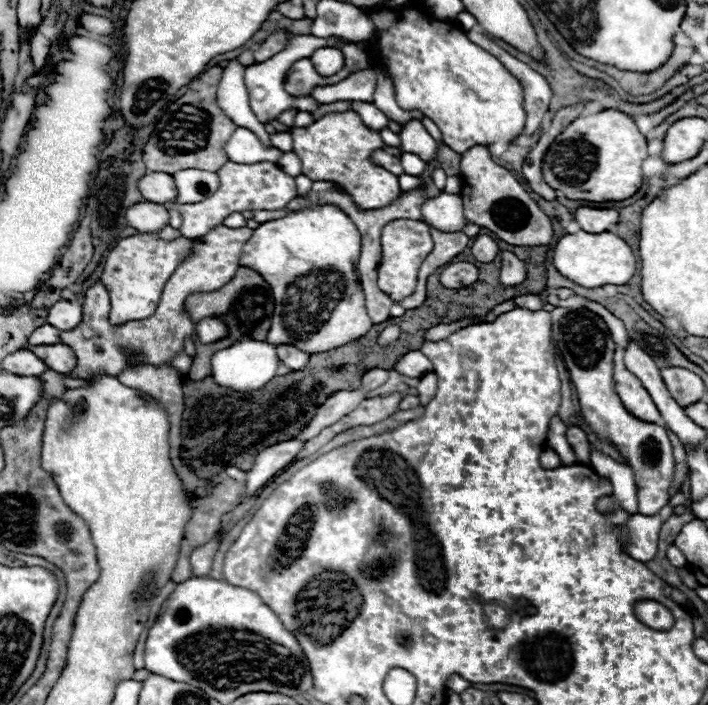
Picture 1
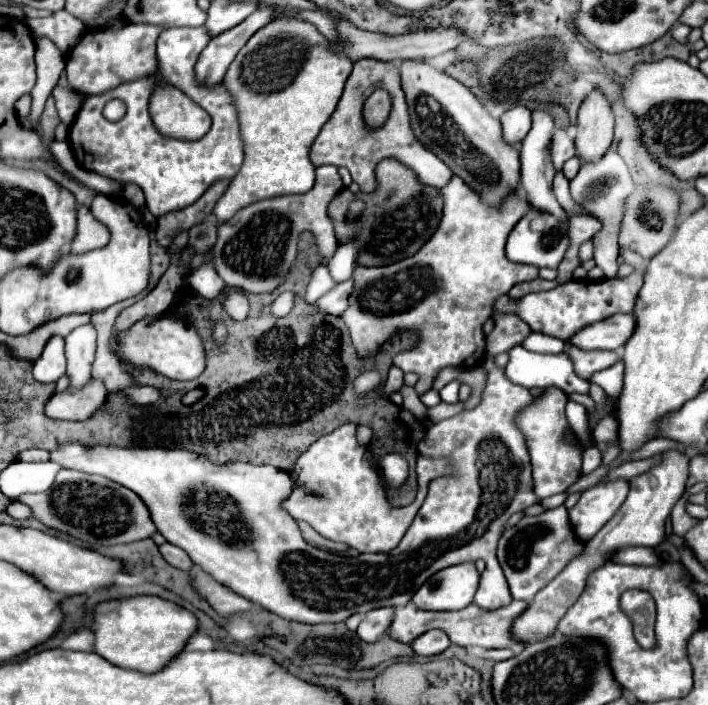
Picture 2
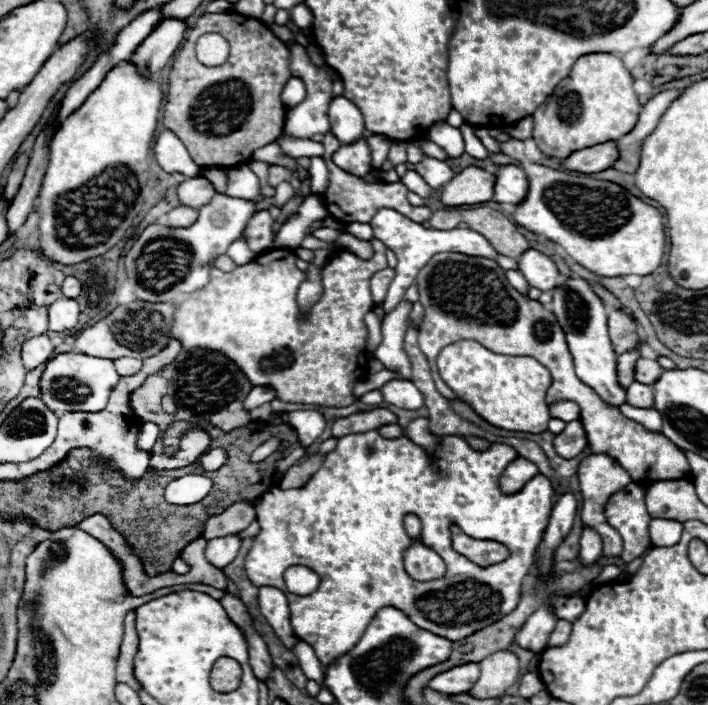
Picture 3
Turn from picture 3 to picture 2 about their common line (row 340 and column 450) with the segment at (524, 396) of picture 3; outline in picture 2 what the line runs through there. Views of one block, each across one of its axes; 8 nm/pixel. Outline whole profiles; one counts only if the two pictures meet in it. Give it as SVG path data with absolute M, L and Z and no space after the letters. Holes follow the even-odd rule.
M344 424L332 434L316 440L288 472L292 480L292 492L282 502L282 508L294 518L308 522L320 536L342 542L358 552L392 552L414 516L418 514L428 484L434 478L450 476L454 464L448 458L426 458L418 456L416 478L418 478L418 496L410 506L394 508L390 506L384 486L380 484L380 474L372 464L372 452L368 446L362 446L356 440L356 424Z

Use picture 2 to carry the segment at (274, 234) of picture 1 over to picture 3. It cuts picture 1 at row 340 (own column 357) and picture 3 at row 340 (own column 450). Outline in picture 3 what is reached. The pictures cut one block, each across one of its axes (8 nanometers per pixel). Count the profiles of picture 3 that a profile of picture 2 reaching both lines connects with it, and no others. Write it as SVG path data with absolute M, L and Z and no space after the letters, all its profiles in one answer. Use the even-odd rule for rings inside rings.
M372 240L374 256L362 260L348 250L338 250L336 256L322 267L324 292L318 306L318 316L298 322L296 292L300 282L306 278L306 272L294 266L296 256L288 248L274 248L266 254L260 254L252 264L238 266L234 272L220 272L212 268L212 280L200 292L192 292L180 302L180 308L174 316L172 336L182 342L184 350L200 348L214 350L230 358L250 380L252 386L268 386L276 390L276 398L282 402L296 404L318 404L324 408L342 408L354 402L352 386L364 374L358 374L368 364L366 354L366 326L364 314L372 310L370 298L370 278L372 274L388 268L386 246L378 240Z

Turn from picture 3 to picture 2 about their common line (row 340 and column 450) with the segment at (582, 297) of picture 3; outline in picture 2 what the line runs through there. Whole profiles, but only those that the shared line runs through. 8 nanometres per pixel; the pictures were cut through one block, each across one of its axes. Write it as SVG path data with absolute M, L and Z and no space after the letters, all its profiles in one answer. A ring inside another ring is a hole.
M474 564L450 566L428 578L414 594L412 602L420 610L462 610L474 600L478 580L480 574Z

